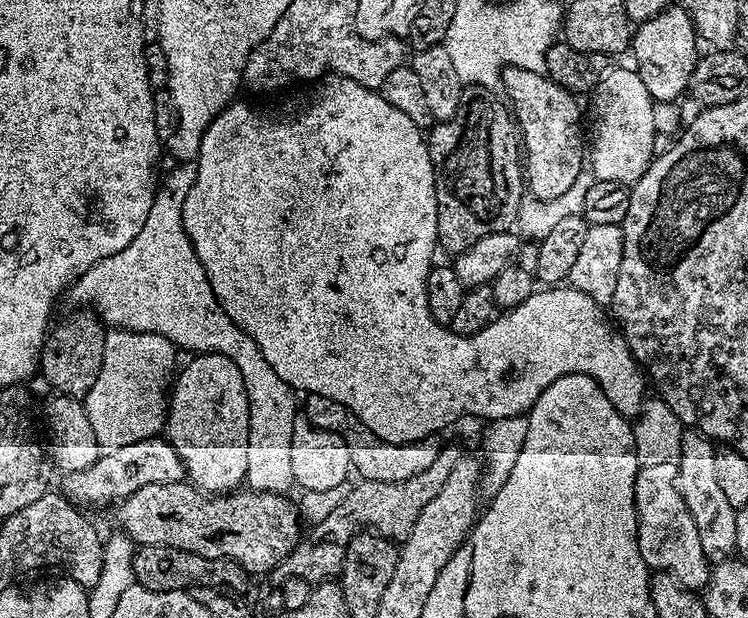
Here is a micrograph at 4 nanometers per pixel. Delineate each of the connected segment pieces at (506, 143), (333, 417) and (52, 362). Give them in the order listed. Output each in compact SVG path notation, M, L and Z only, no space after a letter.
M465 87L460 93L460 105L456 113L449 120L441 120L433 123L426 136L430 162L434 166L434 174L436 175L436 201L438 202L438 234L436 238L439 247L452 252L451 254L465 252L467 248L474 246L474 242L478 242L478 238L482 238L491 232L509 231L516 224L516 215L520 212L520 202L526 196L526 172L522 167L522 141L518 135L516 121L510 111L509 105L501 97L500 101L496 95L495 91L487 88Z
M305 395L302 400L302 416L316 428L338 434L342 442L346 442L346 450L350 450L350 458L355 475L360 480L374 482L406 482L406 478L414 478L426 470L438 458L442 444L436 436L427 436L414 444L395 444L386 442L375 436L361 420L342 402L334 402L325 396Z
M76 310L72 312L60 325L53 327L48 335L44 337L44 344L40 347L40 362L38 365L39 375L44 375L44 380L50 387L61 396L83 398L88 395L90 386L98 378L98 370L102 366L104 357L104 337L106 335L105 325L99 316L92 310Z

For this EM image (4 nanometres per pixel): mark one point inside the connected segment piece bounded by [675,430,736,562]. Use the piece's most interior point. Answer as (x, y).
(716, 520)

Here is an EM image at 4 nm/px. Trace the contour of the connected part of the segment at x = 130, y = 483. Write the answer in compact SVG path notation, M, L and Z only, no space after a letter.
M145 438L105 451L94 466L86 466L86 470L63 473L62 493L70 503L88 510L88 507L96 508L99 504L119 505L120 501L134 494L134 490L142 490L142 486L178 482L185 476L184 461L178 458L174 446L167 439Z

